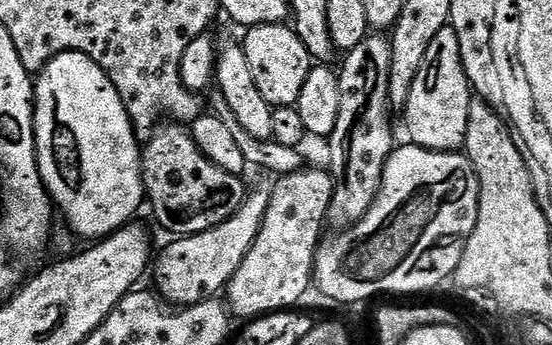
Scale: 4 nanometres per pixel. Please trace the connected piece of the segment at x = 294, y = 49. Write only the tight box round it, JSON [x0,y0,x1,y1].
[243,23,315,109]

